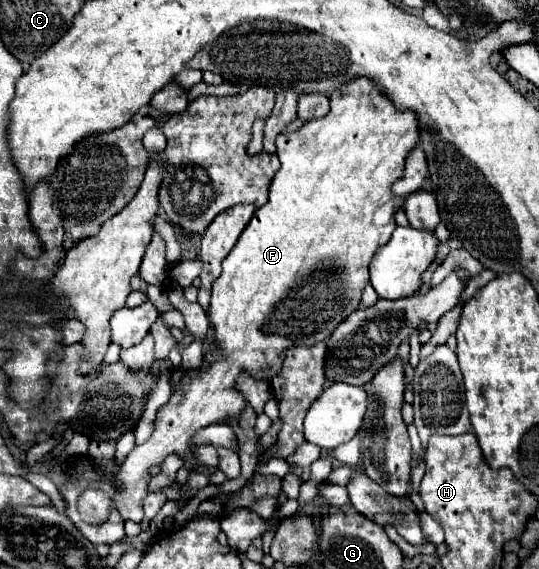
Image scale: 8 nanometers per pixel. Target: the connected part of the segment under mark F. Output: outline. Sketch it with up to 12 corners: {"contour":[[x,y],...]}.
{"contour":[[372,79],[276,137],[282,165],[212,285],[210,365],[118,465],[242,413],[242,371],[358,309],[396,229],[416,113]]}

